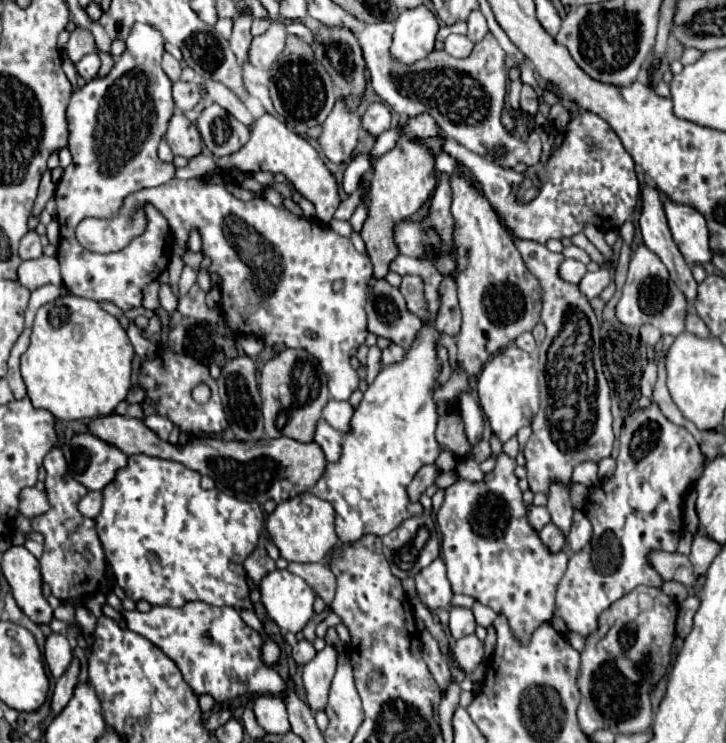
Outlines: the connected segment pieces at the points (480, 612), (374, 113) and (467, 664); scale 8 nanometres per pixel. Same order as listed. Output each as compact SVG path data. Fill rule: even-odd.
M475 602L475 604L471 606L471 612L473 612L473 616L475 616L475 622L477 622L479 626L483 626L483 628L491 626L493 620L495 620L495 616L497 616L491 608L487 608L487 606L479 604L479 602Z
M371 104L367 112L363 114L363 130L367 130L371 136L379 136L381 132L389 130L391 124L391 110L385 104Z
M475 634L463 636L455 642L453 654L455 654L459 668L469 676L483 660L483 642L479 642Z

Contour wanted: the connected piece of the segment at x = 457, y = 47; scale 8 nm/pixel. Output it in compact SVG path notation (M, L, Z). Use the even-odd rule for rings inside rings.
M451 34L445 40L445 50L455 56L455 58L463 58L471 54L471 40L467 36L459 36L459 34Z

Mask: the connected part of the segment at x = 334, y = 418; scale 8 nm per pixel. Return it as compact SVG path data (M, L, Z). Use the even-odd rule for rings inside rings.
M329 400L325 410L323 410L323 418L341 434L351 430L351 416L353 416L353 408L349 402L339 402L339 400Z

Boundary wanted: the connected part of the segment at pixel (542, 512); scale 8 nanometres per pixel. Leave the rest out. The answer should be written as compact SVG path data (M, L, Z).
M531 506L529 508L529 522L533 524L535 530L541 530L549 522L549 512L545 506Z

